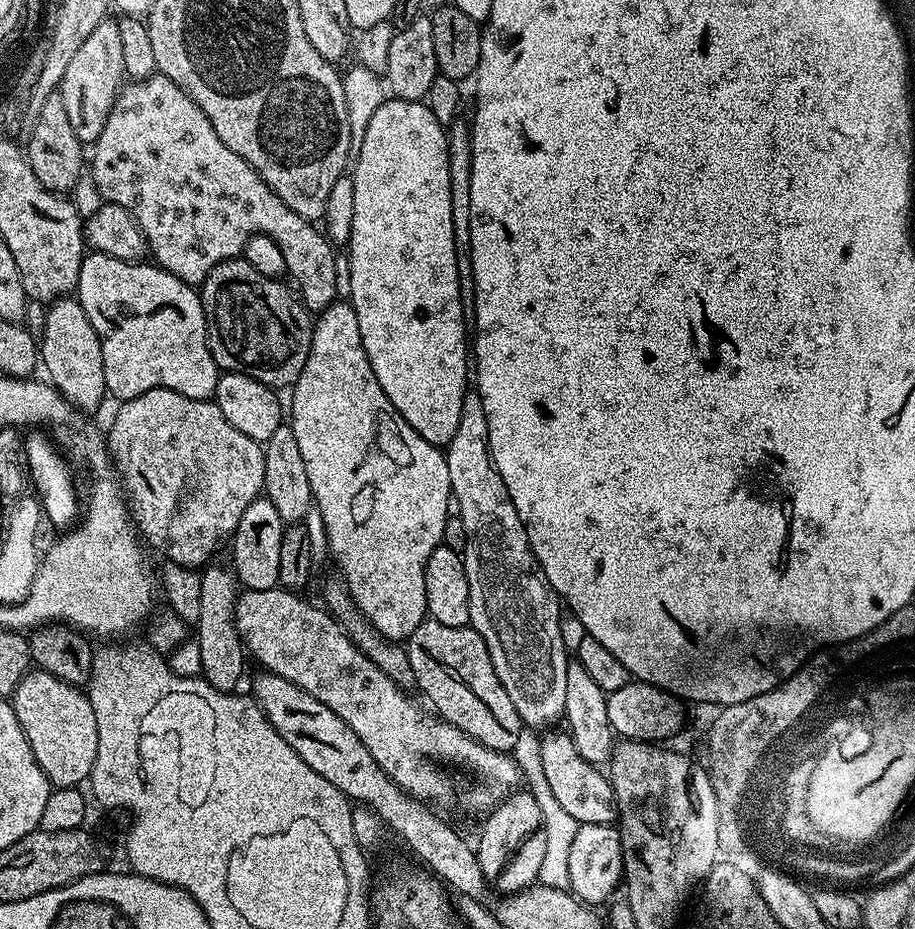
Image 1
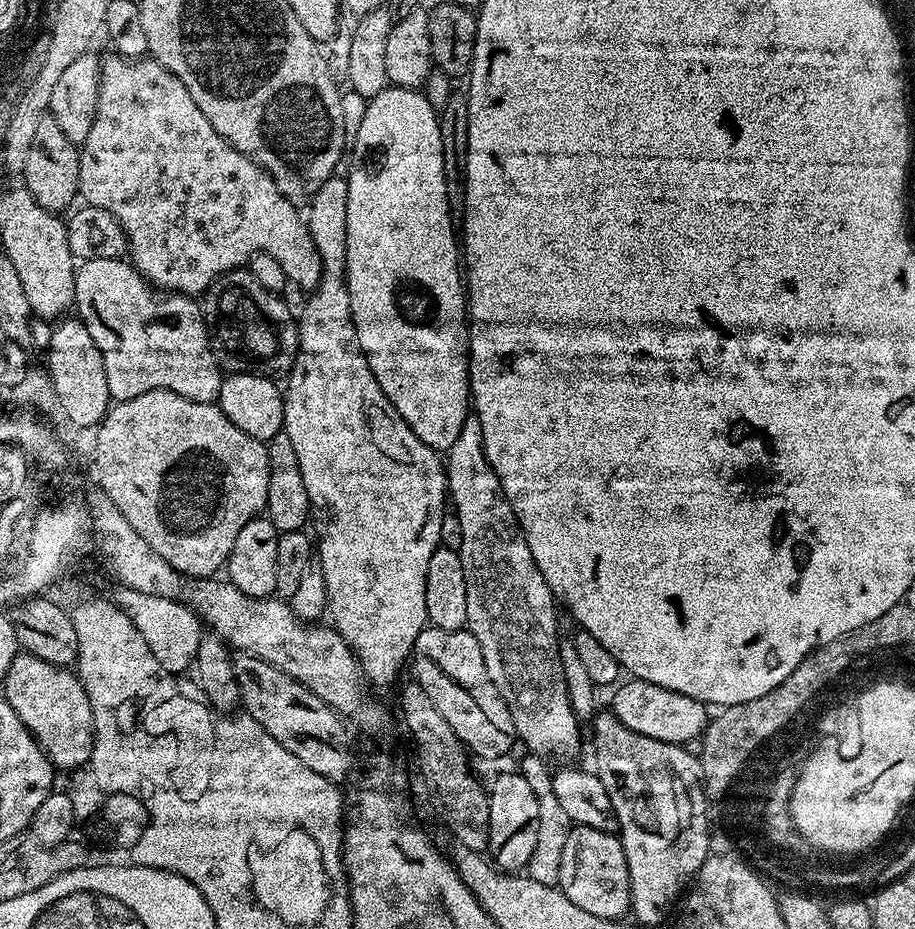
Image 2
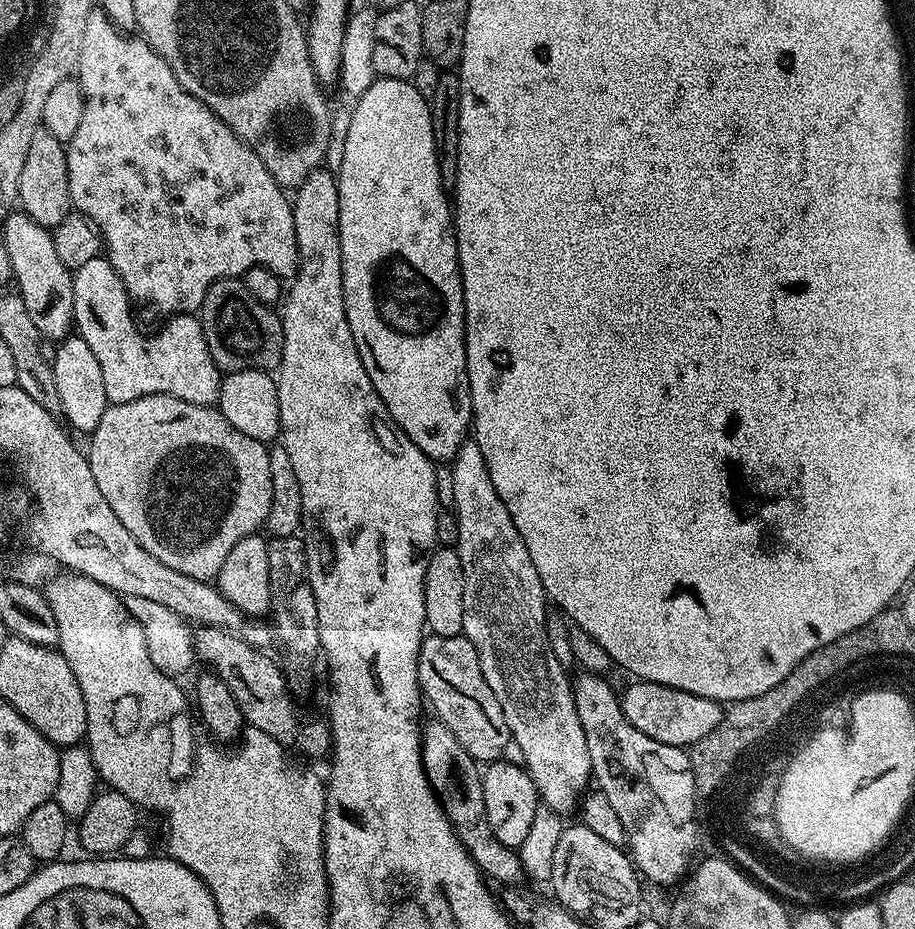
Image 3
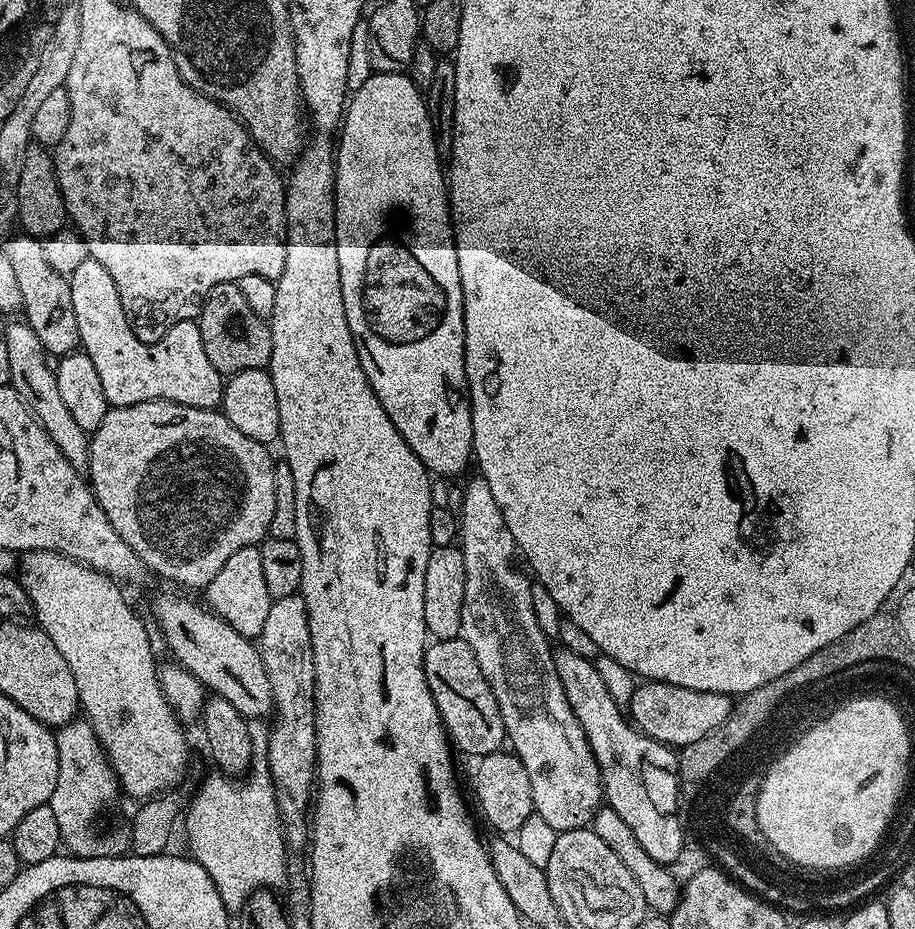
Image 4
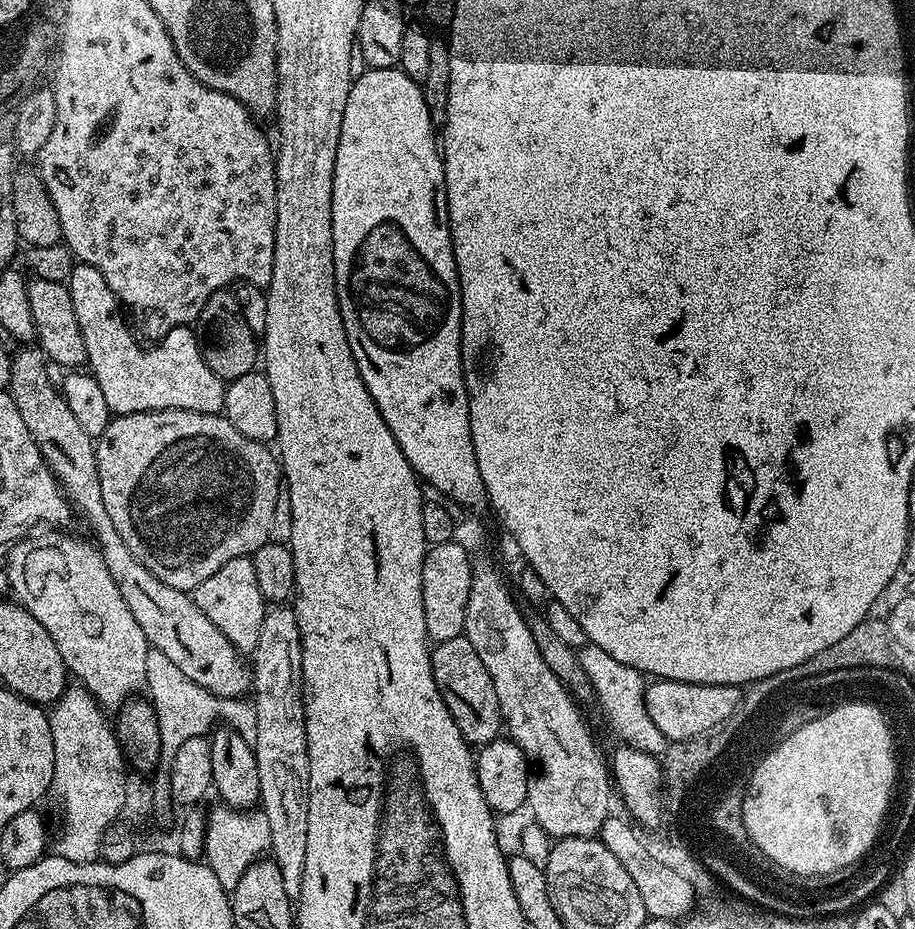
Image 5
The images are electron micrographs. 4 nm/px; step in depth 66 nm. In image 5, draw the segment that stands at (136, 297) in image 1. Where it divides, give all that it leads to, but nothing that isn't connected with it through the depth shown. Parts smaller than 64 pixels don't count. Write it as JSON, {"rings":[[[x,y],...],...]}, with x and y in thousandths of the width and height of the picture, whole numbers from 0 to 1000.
{"rings":[[[84,283],[72,305],[79,316],[81,338],[85,338],[85,351],[90,351],[90,368],[94,368],[96,382],[95,395],[116,428],[116,437],[120,437],[120,441],[126,447],[137,448],[148,443],[167,443],[168,441],[208,441],[221,446],[244,445],[246,410],[239,409],[234,398],[230,398],[230,394],[223,389],[221,370],[214,367],[209,352],[187,353],[178,358],[174,368],[165,372],[158,372],[156,369],[149,370],[150,363],[141,346],[137,341],[137,346],[131,341],[131,336],[133,337],[131,324],[122,315],[120,308],[116,308],[116,299],[111,299],[111,295],[103,291],[103,286]]]}

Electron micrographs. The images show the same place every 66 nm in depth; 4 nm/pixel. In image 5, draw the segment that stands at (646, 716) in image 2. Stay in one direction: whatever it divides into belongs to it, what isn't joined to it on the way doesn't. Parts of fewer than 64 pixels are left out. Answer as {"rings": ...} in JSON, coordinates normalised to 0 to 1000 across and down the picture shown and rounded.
{"rings":[[[717,730],[705,740],[704,745],[706,765],[730,799],[773,793],[779,786],[786,785],[783,784],[786,779],[793,778],[803,769],[804,761],[811,758],[810,742],[802,736],[755,736],[754,734]]]}

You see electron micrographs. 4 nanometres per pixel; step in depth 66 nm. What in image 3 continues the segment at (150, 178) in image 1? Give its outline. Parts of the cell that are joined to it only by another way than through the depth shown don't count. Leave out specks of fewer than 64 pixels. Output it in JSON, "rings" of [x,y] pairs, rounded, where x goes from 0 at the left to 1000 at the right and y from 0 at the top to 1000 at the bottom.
{"rings":[[[113,11],[101,13],[95,25],[94,42],[90,45],[85,85],[92,102],[90,131],[85,131],[81,149],[72,155],[79,222],[87,231],[104,241],[116,279],[133,299],[140,322],[150,333],[153,330],[162,340],[179,340],[178,342],[217,337],[221,325],[234,304],[266,298],[267,293],[274,288],[290,288],[307,299],[322,298],[328,292],[328,270],[316,208],[307,202],[305,196],[295,187],[295,183],[291,183],[286,170],[278,166],[274,157],[260,150],[256,140],[251,140],[251,136],[247,136],[247,131],[243,131],[243,127],[238,127],[234,118],[230,118],[197,91],[190,75],[162,48],[161,43],[149,37],[130,34]]]}

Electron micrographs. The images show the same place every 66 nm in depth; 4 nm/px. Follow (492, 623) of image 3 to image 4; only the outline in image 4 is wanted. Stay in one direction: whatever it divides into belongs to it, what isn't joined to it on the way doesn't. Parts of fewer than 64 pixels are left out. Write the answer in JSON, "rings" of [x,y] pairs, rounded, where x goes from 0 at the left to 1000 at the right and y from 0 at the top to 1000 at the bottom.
{"rings":[[[523,510],[517,512],[517,517],[507,525],[507,535],[503,538],[503,547],[501,546],[501,589],[509,605],[509,644],[505,644],[503,685],[514,695],[514,700],[518,700],[518,704],[522,708],[522,717],[527,717],[527,726],[531,730],[531,734],[536,734],[536,743],[540,747],[540,751],[544,756],[544,764],[549,769],[554,800],[562,813],[570,820],[570,825],[579,837],[579,855],[581,856],[585,877],[590,878],[592,885],[598,885],[609,898],[622,896],[628,891],[640,891],[646,888],[649,876],[658,869],[660,861],[660,847],[656,841],[654,820],[645,807],[645,799],[640,799],[640,790],[636,786],[636,781],[632,781],[632,773],[627,773],[627,764],[623,764],[623,756],[619,756],[619,743],[614,743],[614,734],[610,734],[610,721],[605,721],[605,708],[603,707],[604,699],[599,698],[601,686],[592,682],[592,674],[588,674],[588,665],[584,665],[584,648],[579,646],[583,625],[576,619],[573,621],[560,608],[560,602],[565,602],[566,591],[553,566],[549,549],[544,549],[544,540],[540,540],[540,532],[536,532],[536,523],[531,523],[531,515]]]}

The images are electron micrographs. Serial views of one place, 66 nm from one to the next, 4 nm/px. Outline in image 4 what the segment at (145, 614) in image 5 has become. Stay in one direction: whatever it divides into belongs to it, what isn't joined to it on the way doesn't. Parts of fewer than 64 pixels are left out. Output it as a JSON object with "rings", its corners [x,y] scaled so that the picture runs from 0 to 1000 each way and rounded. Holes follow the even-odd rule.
{"rings":[[[17,343],[5,357],[2,357],[11,389],[11,416],[25,428],[31,440],[38,446],[43,456],[55,467],[59,480],[63,480],[67,489],[82,504],[91,505],[96,498],[97,466],[92,465],[90,459],[85,459],[85,454],[81,454],[77,441],[72,441],[72,433],[68,433],[63,421],[61,403],[49,395],[49,384],[52,379],[46,372],[42,360],[37,360],[37,355],[33,355],[33,351],[25,343]],[[197,642],[173,643],[166,659],[188,701],[187,709],[219,732],[228,746],[247,751],[260,769],[275,777],[298,765],[295,731],[292,730],[284,699],[272,686],[260,682],[256,674],[226,653],[216,654]]]}

